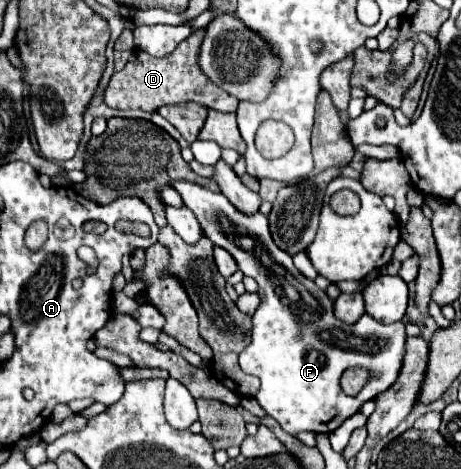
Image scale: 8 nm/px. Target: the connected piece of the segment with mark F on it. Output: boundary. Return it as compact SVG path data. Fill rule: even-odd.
M170 181L170 187L182 197L184 205L196 215L202 233L218 247L226 249L238 263L238 269L256 279L260 285L260 307L252 317L252 343L240 353L240 369L248 375L256 375L260 379L260 389L256 393L256 401L260 407L274 417L280 427L296 435L300 431L312 433L332 433L336 431L346 419L360 413L362 405L370 399L376 399L378 393L384 393L394 385L402 367L402 353L406 345L406 329L404 323L390 323L384 325L364 313L356 323L348 325L334 317L334 303L326 295L326 291L318 289L312 279L306 279L292 263L292 257L278 249L270 237L268 219L262 213L244 215L222 193L214 193L206 187L200 187L190 181ZM348 367L366 367L372 371L374 379L364 385L364 389L356 397L348 397L340 387L340 377Z

